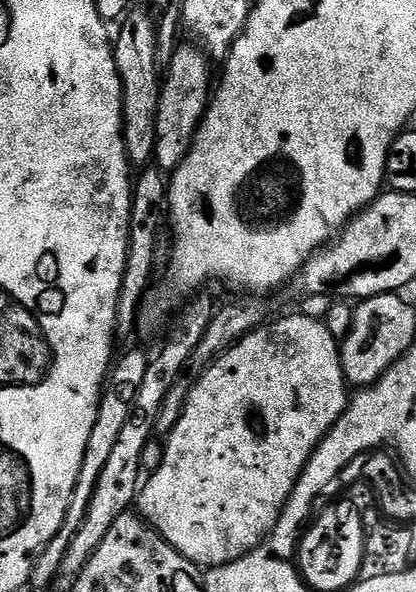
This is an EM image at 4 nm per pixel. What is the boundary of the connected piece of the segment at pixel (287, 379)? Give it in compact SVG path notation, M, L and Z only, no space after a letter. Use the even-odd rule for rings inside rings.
M301 313L295 314L294 317L281 317L278 321L274 321L273 319L264 325L258 326L257 329L251 330L244 337L239 338L238 341L234 342L234 344L230 346L229 349L225 349L223 352L218 353L218 355L214 357L209 364L205 365L204 368L200 370L201 378L199 378L197 382L194 380L192 384L190 384L189 394L186 396L186 403L182 409L182 413L179 415L179 421L175 423L174 429L170 431L169 435L164 438L163 443L165 443L165 450L161 453L161 462L158 463L157 470L155 470L154 473L146 479L146 481L144 478L143 484L140 486L139 505L141 501L141 509L139 508L139 513L140 516L148 522L148 524L152 525L153 528L157 530L157 533L172 549L179 551L179 555L186 557L194 566L205 565L204 567L212 567L215 565L225 565L228 562L234 561L234 559L241 557L242 554L251 552L254 547L266 540L271 530L274 526L276 526L273 524L275 524L279 519L282 520L283 510L289 500L289 497L298 488L297 475L300 473L301 467L308 461L309 455L312 453L313 448L322 442L322 439L325 434L328 433L330 426L332 426L334 422L341 417L341 412L345 409L347 404L347 392L345 393L345 389L347 390L347 382L345 380L345 373L341 369L341 359L339 356L338 345L338 338L333 337L331 335L331 331L327 331L324 320L317 318L316 321L315 318L304 317Z

